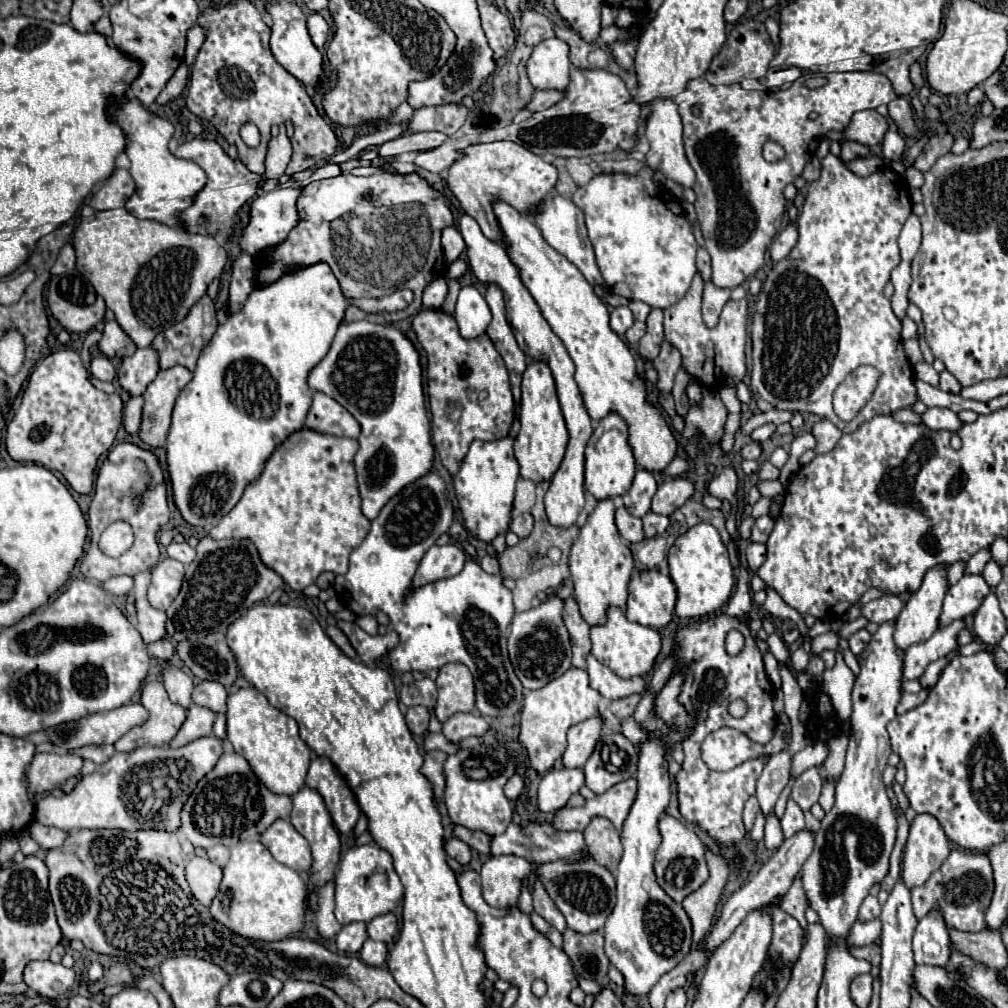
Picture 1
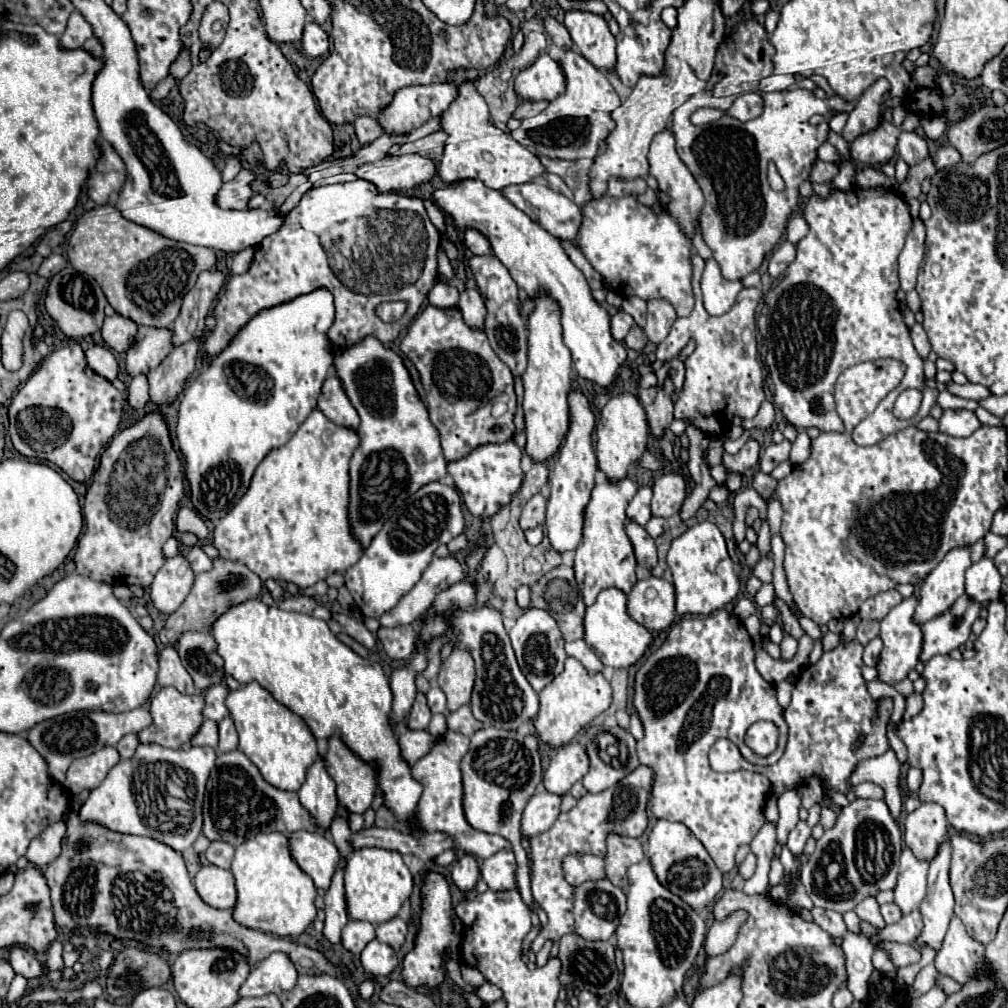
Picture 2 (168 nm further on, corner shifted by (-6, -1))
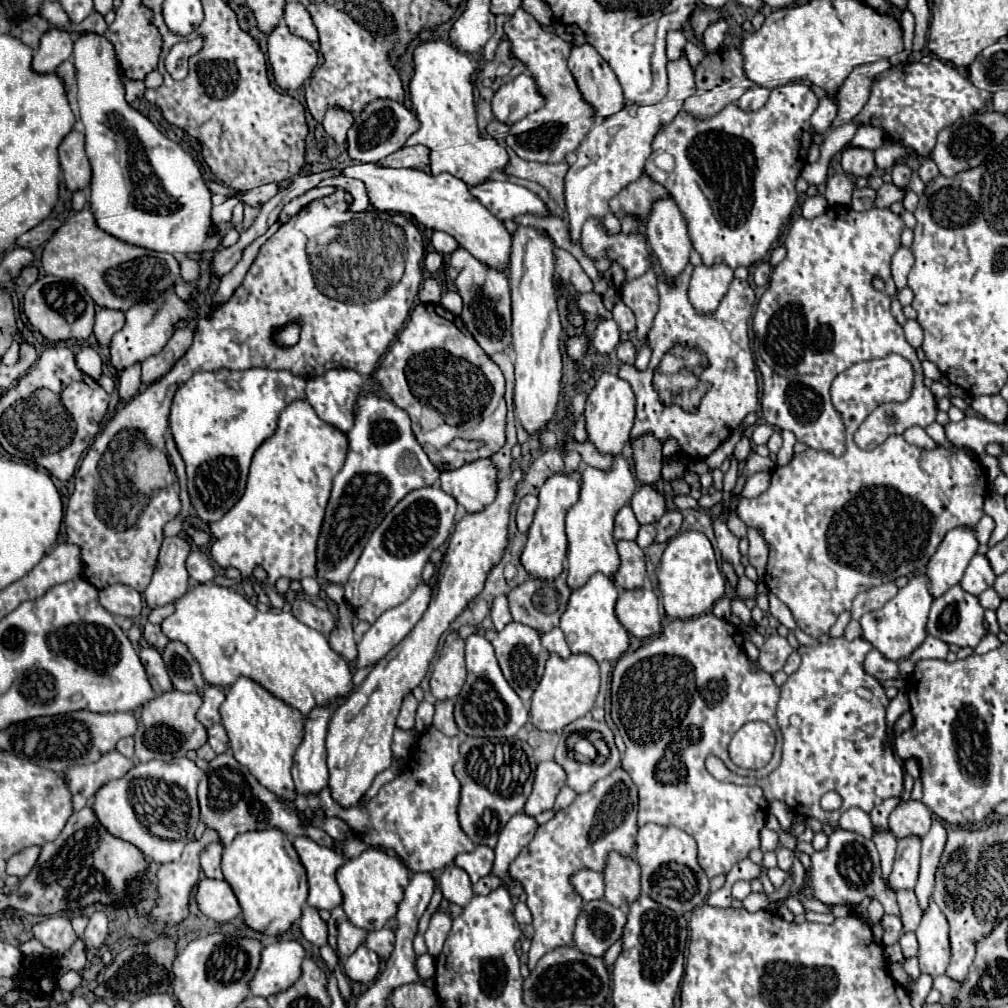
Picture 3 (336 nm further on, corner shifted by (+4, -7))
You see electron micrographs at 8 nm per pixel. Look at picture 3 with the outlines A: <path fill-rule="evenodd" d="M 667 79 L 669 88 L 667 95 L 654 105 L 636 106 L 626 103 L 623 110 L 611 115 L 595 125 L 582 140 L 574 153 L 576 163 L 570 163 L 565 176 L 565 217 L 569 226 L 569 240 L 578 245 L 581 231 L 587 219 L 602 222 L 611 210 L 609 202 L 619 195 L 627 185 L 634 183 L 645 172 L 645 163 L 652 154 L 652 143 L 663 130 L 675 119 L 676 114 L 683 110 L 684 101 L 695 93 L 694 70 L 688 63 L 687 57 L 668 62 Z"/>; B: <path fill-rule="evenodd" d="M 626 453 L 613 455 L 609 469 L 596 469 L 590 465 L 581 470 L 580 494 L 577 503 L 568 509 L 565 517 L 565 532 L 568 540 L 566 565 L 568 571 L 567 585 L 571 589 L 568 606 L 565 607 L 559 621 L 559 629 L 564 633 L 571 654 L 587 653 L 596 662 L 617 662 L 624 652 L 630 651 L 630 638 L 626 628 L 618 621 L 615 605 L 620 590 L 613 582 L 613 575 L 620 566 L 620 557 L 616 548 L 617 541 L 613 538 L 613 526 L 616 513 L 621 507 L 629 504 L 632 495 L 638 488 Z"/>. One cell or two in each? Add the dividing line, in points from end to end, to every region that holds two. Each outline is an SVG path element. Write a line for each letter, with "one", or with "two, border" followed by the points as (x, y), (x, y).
A: one
B: two, border (612, 578), (603, 572), (597, 571), (583, 584), (571, 590)

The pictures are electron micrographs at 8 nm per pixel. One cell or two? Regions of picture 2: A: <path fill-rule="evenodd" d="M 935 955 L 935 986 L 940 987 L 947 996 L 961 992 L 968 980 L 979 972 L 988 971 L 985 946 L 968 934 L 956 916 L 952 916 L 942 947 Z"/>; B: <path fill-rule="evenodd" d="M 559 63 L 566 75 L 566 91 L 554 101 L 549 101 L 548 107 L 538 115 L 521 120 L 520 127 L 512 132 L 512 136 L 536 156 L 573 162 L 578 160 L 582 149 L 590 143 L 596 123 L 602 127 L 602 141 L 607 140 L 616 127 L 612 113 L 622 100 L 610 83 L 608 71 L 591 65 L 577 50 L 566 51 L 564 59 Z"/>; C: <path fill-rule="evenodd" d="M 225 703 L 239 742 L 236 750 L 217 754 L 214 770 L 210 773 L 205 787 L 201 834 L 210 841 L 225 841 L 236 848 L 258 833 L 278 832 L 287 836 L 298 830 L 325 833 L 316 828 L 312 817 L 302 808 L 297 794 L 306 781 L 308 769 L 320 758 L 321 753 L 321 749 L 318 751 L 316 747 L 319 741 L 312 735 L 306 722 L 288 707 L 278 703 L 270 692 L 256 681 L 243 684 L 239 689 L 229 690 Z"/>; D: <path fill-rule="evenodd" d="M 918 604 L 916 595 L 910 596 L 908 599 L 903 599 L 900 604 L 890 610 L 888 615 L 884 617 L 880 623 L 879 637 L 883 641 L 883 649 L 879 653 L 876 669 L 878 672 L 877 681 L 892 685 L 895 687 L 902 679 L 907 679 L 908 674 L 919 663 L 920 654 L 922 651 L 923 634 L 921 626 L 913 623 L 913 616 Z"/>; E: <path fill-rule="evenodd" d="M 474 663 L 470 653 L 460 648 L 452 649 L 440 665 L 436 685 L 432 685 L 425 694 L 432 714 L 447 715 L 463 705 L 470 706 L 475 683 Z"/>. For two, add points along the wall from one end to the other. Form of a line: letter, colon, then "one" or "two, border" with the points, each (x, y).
A: two, border (937, 972), (944, 972), (962, 984)
B: one
C: two, border (237, 747), (271, 784), (284, 790), (296, 792)
D: one
E: two, border (436, 685), (446, 697), (446, 708), (449, 712)

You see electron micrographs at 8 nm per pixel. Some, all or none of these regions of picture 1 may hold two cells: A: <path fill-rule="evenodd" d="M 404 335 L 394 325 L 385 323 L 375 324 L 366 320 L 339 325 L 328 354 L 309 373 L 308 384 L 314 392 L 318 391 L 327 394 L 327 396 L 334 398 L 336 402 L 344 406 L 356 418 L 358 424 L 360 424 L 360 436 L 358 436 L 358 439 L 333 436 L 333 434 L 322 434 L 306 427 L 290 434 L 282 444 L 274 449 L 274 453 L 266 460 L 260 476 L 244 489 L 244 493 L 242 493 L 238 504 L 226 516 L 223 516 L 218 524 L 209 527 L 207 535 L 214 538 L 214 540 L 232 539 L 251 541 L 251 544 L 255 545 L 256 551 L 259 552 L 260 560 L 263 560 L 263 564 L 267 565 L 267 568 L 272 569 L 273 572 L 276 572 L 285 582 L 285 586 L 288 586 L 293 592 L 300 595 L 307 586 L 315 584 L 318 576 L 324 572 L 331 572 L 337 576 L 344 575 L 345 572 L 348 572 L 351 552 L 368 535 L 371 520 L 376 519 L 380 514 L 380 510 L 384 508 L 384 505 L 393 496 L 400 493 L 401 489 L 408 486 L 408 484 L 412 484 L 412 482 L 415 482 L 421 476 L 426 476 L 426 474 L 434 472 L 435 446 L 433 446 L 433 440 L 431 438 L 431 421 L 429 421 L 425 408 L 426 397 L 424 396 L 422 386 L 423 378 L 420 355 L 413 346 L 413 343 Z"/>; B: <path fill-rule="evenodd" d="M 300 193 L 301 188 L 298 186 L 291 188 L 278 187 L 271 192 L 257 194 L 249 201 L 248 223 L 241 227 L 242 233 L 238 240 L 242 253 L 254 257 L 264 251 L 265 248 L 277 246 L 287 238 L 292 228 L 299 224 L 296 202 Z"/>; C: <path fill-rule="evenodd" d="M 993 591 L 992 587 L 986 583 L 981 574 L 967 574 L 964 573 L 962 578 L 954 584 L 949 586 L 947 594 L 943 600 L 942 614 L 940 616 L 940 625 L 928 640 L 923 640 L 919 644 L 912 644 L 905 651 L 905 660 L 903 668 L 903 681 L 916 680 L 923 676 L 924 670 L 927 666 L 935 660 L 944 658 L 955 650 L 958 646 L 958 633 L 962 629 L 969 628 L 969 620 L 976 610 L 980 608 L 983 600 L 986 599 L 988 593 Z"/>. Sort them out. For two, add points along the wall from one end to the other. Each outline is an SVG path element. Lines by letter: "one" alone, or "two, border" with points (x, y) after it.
A: two, border (357, 439), (358, 447), (353, 455), (352, 463), (359, 493), (360, 508), (370, 520)
B: one
C: two, border (968, 618), (960, 617), (939, 627)

